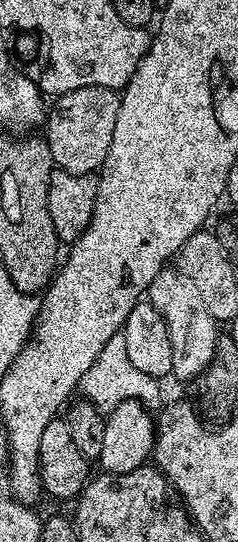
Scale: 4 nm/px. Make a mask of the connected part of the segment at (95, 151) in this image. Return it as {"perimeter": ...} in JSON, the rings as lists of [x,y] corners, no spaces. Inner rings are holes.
{"perimeter":[[[85,86],[57,95],[53,102],[44,119],[44,137],[55,167],[73,174],[101,171],[102,161],[108,156],[112,144],[112,131],[116,129],[116,112],[120,112],[119,91],[103,86]]]}

